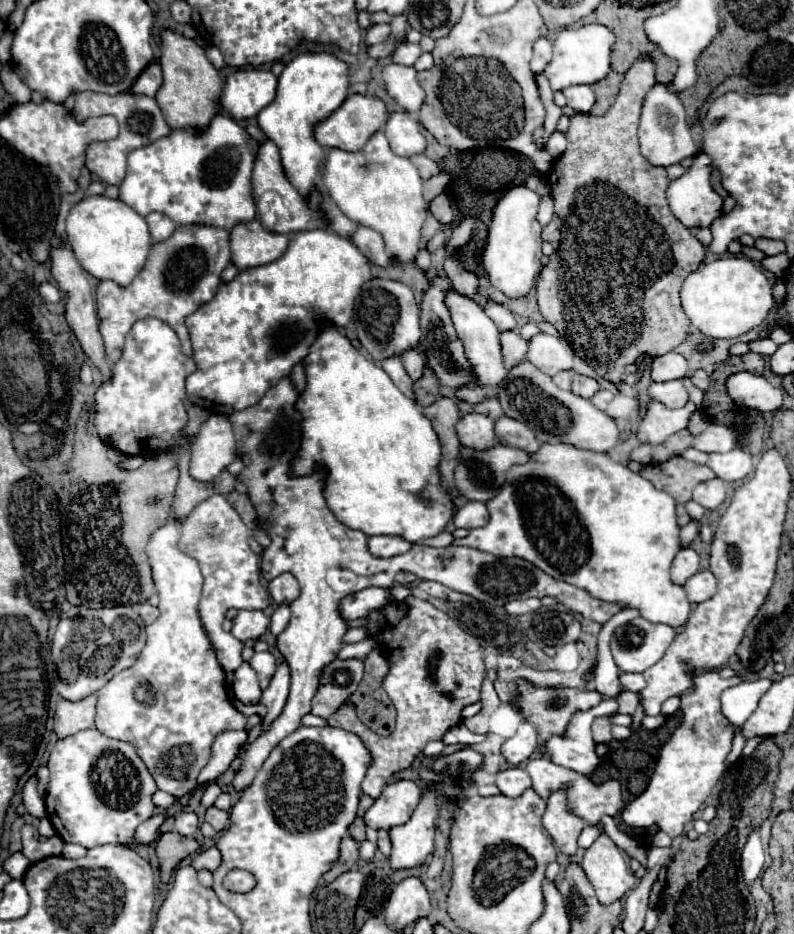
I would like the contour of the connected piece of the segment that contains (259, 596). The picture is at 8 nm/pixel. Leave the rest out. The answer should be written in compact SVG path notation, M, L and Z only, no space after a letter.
M215 494L205 502L197 504L191 514L179 526L179 550L195 558L201 566L205 578L203 596L199 602L199 616L207 630L207 636L217 652L217 660L225 672L235 672L243 664L242 650L244 645L230 633L221 633L221 624L229 608L245 610L265 610L269 606L267 588L261 580L259 556L249 548L249 538L253 530L247 528L237 514L237 510L227 502L223 494Z

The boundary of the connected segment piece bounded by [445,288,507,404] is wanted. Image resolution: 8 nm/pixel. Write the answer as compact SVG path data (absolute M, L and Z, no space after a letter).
M449 288L445 292L445 304L447 304L451 320L455 324L457 336L463 342L465 354L467 354L469 362L473 362L473 372L477 374L477 386L473 386L473 388L463 386L461 390L457 390L457 398L465 400L469 404L477 404L477 402L489 398L491 394L495 394L507 374L505 366L503 366L503 356L501 356L499 328L493 324L493 320L483 312L483 308L475 300L471 300L465 294L459 294L455 288Z

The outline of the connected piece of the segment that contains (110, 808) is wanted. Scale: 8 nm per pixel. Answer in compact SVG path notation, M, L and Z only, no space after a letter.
M97 728L81 730L75 736L59 740L49 756L47 768L51 772L49 792L45 796L47 818L63 842L75 842L85 848L95 848L101 844L125 844L133 840L133 830L155 814L151 796L155 794L157 784L143 760L137 756L135 748L127 742L105 738Z

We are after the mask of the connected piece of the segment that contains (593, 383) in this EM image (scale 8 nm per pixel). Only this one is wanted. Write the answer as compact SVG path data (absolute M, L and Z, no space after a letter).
M583 374L573 376L573 394L581 396L581 398L591 398L597 390L599 390L597 380L593 380L589 376L583 376Z

